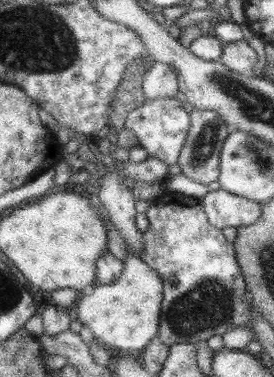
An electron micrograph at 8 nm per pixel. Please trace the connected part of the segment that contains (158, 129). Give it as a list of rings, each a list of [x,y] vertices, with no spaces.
[[[176,97],[145,99],[139,107],[127,113],[124,121],[125,129],[134,133],[139,147],[143,147],[149,156],[159,159],[167,166],[177,163],[177,157],[184,145],[189,126],[189,114]]]

